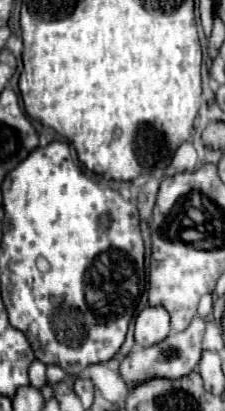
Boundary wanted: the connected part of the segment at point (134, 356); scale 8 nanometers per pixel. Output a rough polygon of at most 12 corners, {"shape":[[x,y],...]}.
{"shape":[[205,320],[155,346],[135,348],[119,364],[127,388],[177,380],[201,360]]}

